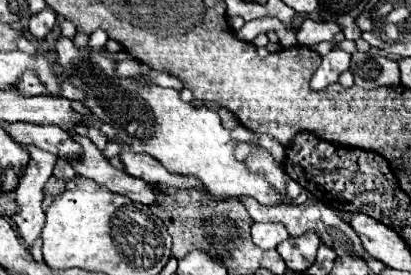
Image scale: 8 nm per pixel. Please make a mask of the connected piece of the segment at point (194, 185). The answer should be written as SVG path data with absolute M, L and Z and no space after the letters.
M123 148L121 152L121 160L125 164L127 174L141 178L147 184L155 184L155 186L169 186L169 188L181 188L181 190L199 190L201 194L205 194L211 200L219 200L219 196L213 196L207 192L207 188L199 182L199 178L195 176L181 176L181 174L171 174L167 172L167 168L163 168L155 158L147 156L147 154L133 154L131 150Z

